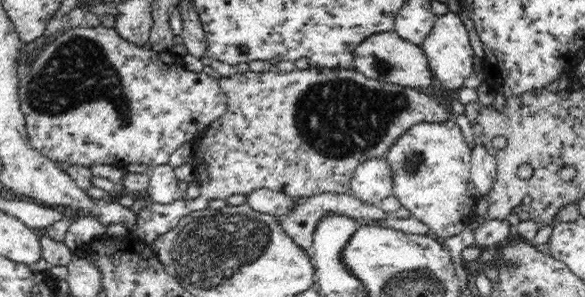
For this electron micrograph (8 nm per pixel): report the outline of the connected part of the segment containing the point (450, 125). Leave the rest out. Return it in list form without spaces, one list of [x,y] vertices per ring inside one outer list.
[[[454,118],[446,122],[414,124],[400,138],[394,140],[394,144],[388,148],[383,158],[390,165],[390,173],[392,173],[392,195],[398,198],[402,207],[410,211],[410,216],[427,224],[434,237],[447,239],[456,236],[464,230],[464,226],[473,221],[474,206],[480,196],[471,181],[471,149]]]

